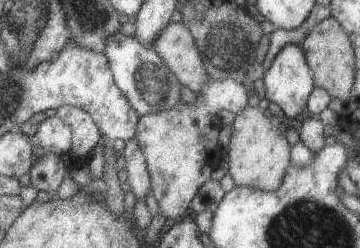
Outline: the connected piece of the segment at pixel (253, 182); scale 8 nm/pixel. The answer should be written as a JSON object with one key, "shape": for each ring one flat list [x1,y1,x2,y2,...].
{"shape":[[246,105,235,115,231,124,228,149,228,174,235,186,248,187,272,193,280,187,286,174,289,161,289,146,283,128,271,119,258,106]]}

